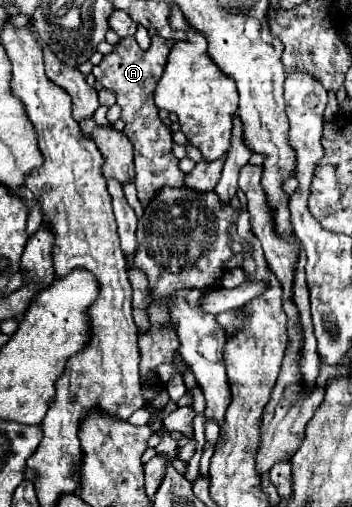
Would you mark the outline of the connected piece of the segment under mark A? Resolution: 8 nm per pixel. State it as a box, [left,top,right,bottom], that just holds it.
[94,35,184,203]

